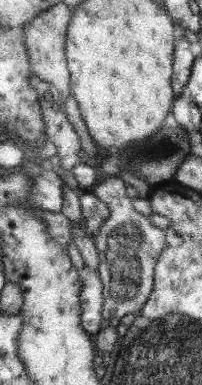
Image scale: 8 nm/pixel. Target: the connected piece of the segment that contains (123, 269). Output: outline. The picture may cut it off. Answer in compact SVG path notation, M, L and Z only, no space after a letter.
M102 177L97 184L92 194L109 207L108 219L93 238L100 254L97 270L103 282L103 318L110 321L136 313L146 305L155 289L152 287L155 285L154 265L158 265L162 253L168 249L168 241L164 227L155 226L149 216L140 215L134 209L132 199L127 195L127 183L120 177Z

